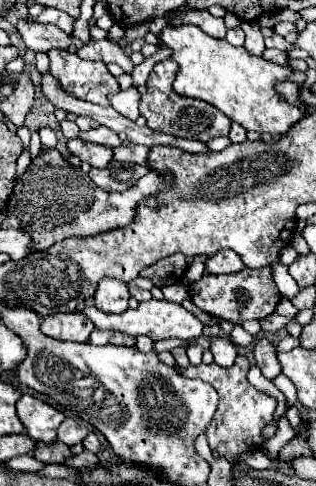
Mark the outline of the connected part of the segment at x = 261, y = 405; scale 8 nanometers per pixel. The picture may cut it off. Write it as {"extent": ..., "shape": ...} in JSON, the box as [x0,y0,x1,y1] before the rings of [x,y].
{"extent":[179,357,277,463],"shape":[[[237,357],[235,365],[227,371],[223,371],[223,367],[219,367],[217,363],[211,365],[197,365],[197,367],[189,367],[189,369],[181,369],[179,373],[191,379],[201,379],[207,381],[215,387],[215,391],[219,393],[219,407],[217,413],[213,415],[213,421],[209,423],[205,435],[209,441],[211,451],[217,457],[225,457],[229,463],[235,463],[237,457],[241,457],[247,451],[253,449],[261,449],[265,445],[265,437],[263,437],[263,427],[273,423],[275,419],[275,409],[277,409],[277,401],[261,391],[257,391],[255,387],[251,387],[251,383],[247,381],[247,367],[249,361],[245,357]]]}

